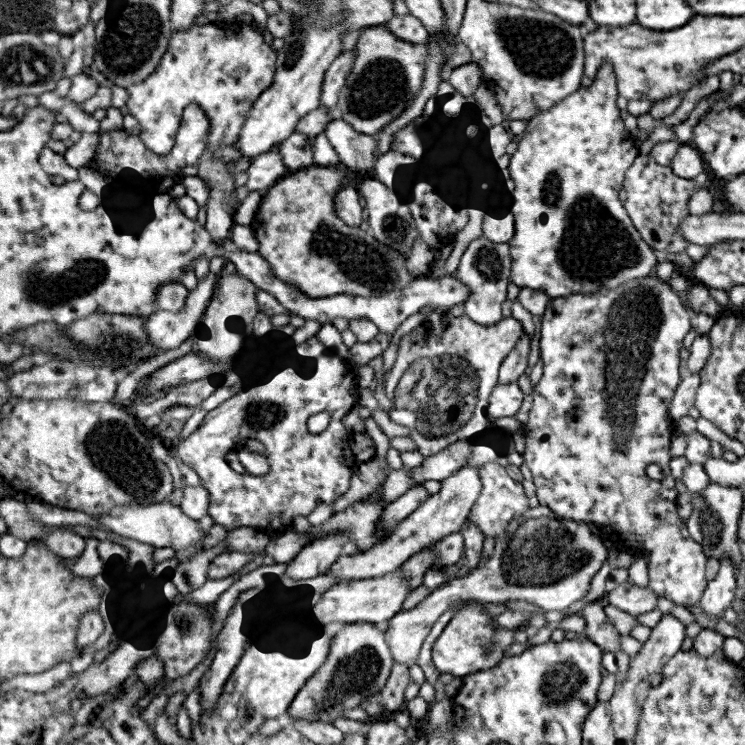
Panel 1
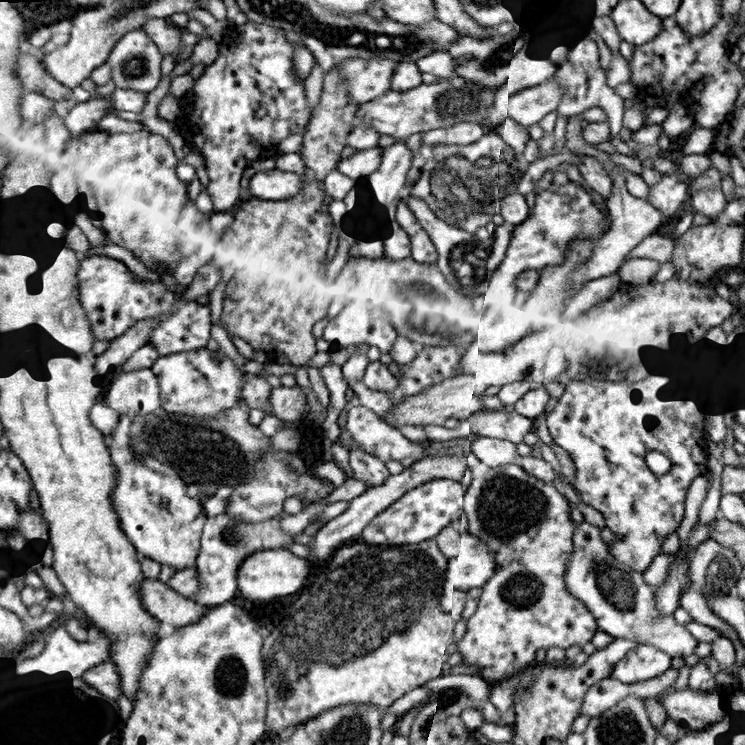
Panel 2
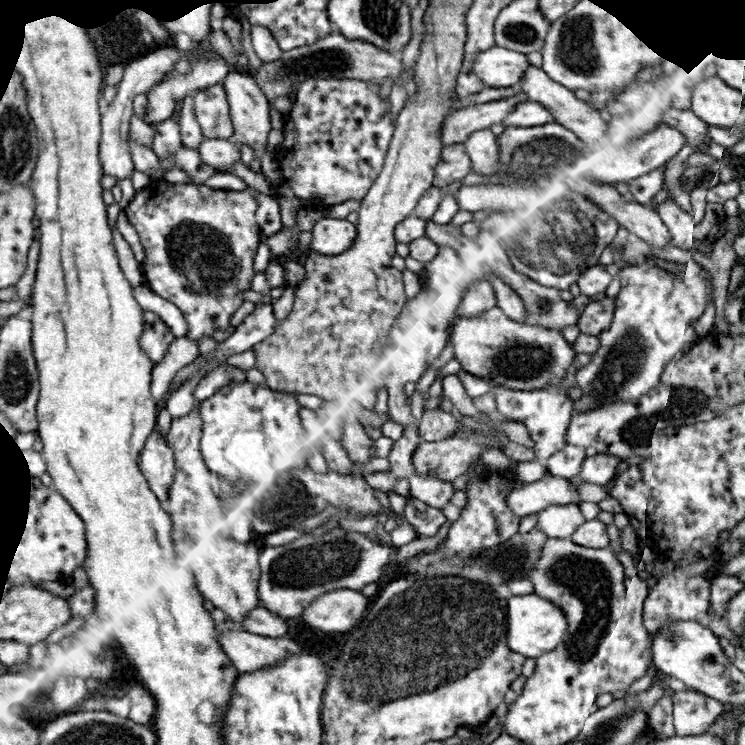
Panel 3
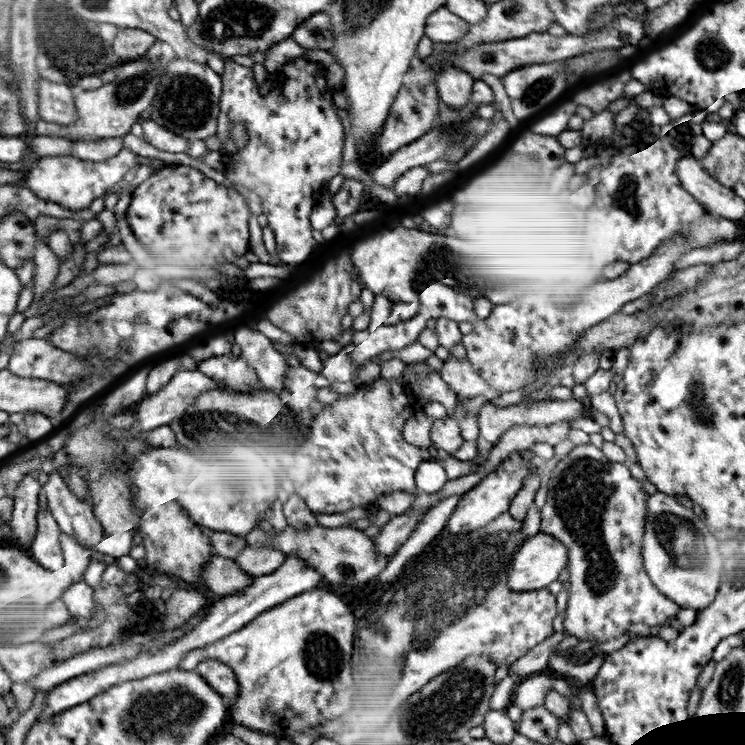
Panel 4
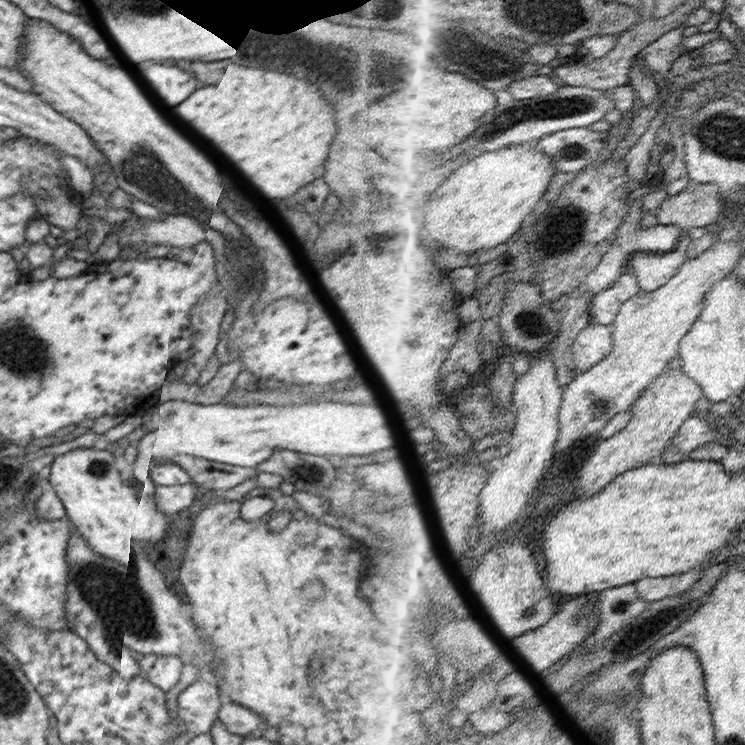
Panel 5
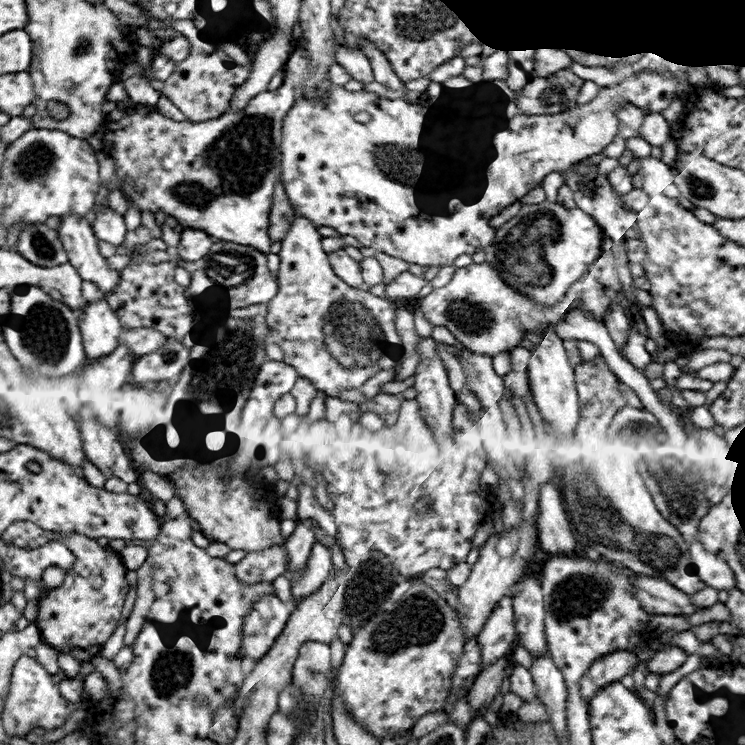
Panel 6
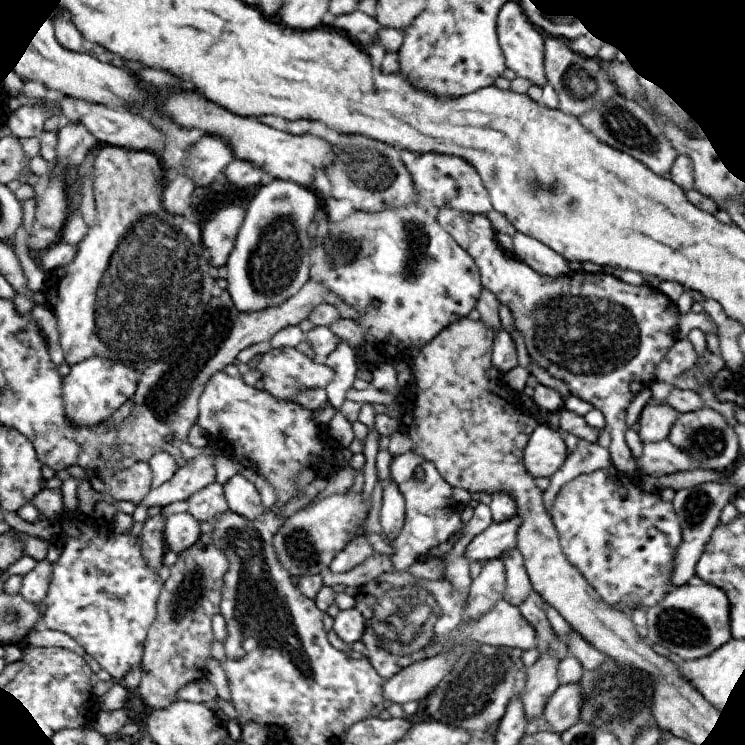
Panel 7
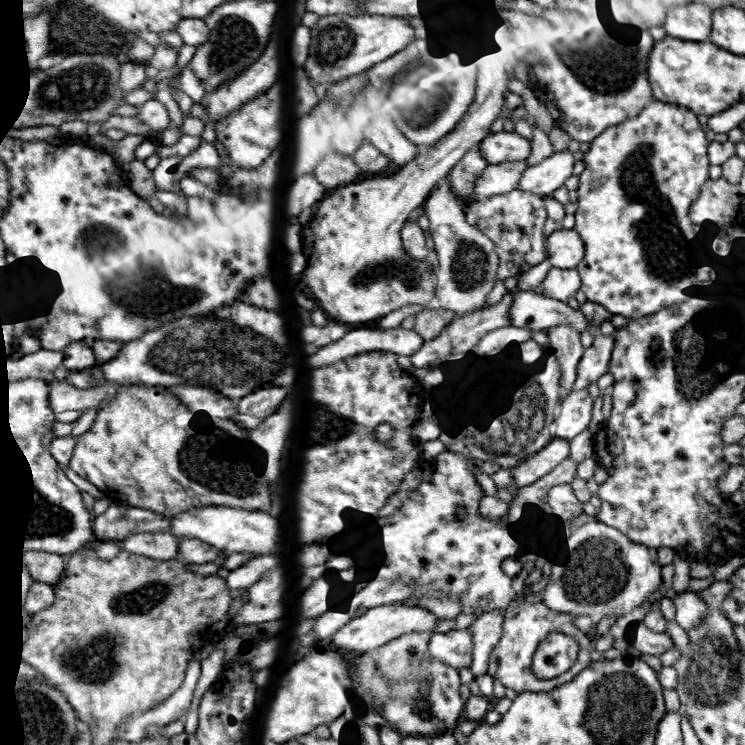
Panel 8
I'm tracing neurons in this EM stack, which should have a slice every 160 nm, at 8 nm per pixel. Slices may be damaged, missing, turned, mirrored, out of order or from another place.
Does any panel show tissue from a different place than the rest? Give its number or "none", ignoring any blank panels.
5

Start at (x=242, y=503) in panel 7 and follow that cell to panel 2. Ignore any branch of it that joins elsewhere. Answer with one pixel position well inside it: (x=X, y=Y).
(x=563, y=213)

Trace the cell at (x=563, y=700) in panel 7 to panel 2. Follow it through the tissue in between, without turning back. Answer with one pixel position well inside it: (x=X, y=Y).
(x=409, y=6)

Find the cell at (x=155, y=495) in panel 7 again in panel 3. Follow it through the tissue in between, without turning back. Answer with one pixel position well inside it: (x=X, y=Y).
(x=549, y=491)

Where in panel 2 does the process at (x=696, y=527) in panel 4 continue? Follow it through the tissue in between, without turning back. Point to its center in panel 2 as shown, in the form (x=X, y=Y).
(x=619, y=600)

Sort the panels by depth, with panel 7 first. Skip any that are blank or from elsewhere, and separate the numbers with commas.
7, 3, 2, 4, 6, 1, 8

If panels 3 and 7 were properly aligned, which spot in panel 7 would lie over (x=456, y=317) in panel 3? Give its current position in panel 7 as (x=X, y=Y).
(x=398, y=493)

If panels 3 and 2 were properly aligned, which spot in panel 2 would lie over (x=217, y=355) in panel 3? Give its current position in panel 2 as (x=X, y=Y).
(x=172, y=310)

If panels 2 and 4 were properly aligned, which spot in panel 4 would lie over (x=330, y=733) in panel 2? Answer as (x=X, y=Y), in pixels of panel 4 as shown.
(x=436, y=713)

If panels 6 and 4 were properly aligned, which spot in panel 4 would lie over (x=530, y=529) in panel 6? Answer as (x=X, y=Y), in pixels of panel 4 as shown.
(x=355, y=569)

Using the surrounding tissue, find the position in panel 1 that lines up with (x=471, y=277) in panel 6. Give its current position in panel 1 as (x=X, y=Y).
(x=521, y=501)

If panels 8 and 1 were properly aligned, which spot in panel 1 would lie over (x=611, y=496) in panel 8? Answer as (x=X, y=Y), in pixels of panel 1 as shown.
(x=544, y=476)

